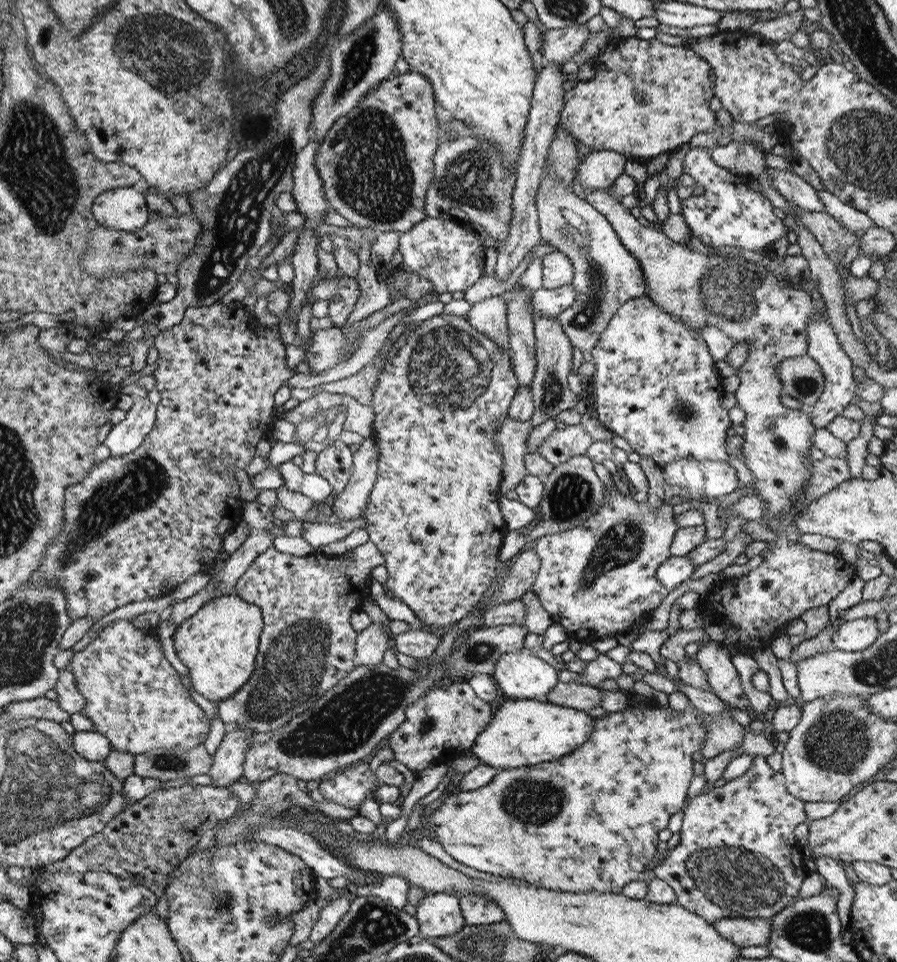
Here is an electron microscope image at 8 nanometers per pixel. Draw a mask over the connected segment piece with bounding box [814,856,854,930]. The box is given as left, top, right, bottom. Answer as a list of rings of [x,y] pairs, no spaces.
[[[822,856],[822,858],[816,858],[814,862],[816,872],[821,878],[824,878],[824,882],[831,884],[840,892],[837,908],[843,929],[846,930],[850,924],[851,906],[854,902],[854,887],[846,877],[844,868],[838,864],[838,860]]]

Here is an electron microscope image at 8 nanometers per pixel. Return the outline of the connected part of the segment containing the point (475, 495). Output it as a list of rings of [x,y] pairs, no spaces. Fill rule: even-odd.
[[[441,313],[436,317],[416,324],[418,327],[410,331],[402,349],[396,353],[386,367],[379,373],[379,379],[373,391],[372,408],[376,412],[374,417],[373,440],[380,451],[378,455],[378,474],[365,510],[366,532],[384,556],[384,566],[387,568],[386,588],[394,592],[400,601],[410,606],[416,617],[431,628],[430,632],[439,632],[459,622],[471,610],[484,601],[492,580],[503,564],[499,560],[499,550],[508,529],[499,507],[499,486],[502,482],[503,456],[495,440],[496,428],[506,418],[512,398],[518,392],[519,382],[513,371],[510,351],[504,351],[496,341],[488,335],[478,331],[470,325],[468,318]]]

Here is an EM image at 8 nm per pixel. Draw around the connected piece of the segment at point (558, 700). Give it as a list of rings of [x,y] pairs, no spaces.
[[[558,682],[542,699],[551,704],[574,708],[588,713],[590,710],[601,706],[601,688],[582,685],[575,682]]]

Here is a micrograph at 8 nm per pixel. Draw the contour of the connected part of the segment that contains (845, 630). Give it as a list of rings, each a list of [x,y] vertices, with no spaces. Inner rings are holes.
[[[876,617],[840,620],[832,635],[832,649],[859,652],[874,645],[880,634]]]

